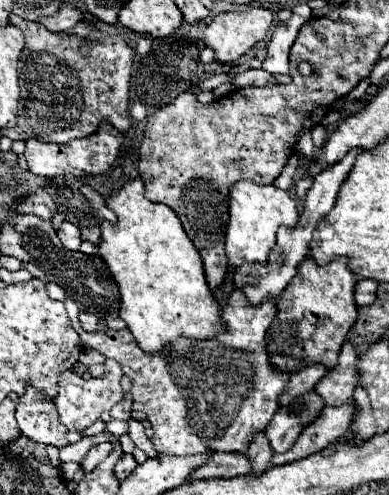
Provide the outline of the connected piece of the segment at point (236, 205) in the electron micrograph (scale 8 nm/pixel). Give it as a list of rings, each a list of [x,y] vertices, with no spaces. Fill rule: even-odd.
[[[252,181],[234,183],[228,201],[228,225],[226,225],[226,257],[238,267],[242,263],[266,263],[270,247],[274,247],[274,235],[278,227],[294,227],[298,223],[296,201],[274,185],[256,185]]]

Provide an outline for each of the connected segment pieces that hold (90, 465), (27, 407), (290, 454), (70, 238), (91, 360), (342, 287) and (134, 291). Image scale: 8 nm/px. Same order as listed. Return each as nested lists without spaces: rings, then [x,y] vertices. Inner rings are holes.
[[[100,443],[100,445],[94,445],[90,451],[88,451],[88,455],[86,455],[86,459],[82,461],[82,469],[84,469],[84,473],[90,473],[90,471],[94,471],[104,459],[106,459],[106,455],[112,451],[112,445],[110,443]]]
[[[24,395],[16,411],[16,421],[28,439],[44,445],[54,445],[58,449],[68,445],[68,429],[60,423],[54,403],[42,401],[36,395]]]
[[[352,401],[344,403],[342,407],[330,407],[330,409],[326,407],[318,415],[318,419],[314,419],[314,423],[304,427],[304,431],[300,433],[300,437],[296,439],[292,449],[286,453],[274,453],[270,463],[286,465],[286,463],[304,459],[312,453],[318,453],[334,441],[340,441],[346,435],[346,431],[350,429],[352,415],[354,415]]]
[[[62,221],[60,227],[56,229],[56,233],[58,233],[62,245],[64,245],[68,251],[78,251],[78,247],[80,247],[80,243],[82,243],[82,233],[80,233],[80,229],[78,229],[74,223]]]
[[[84,349],[80,355],[80,363],[84,365],[94,365],[94,363],[104,363],[106,357],[102,357],[96,349]]]
[[[306,257],[302,265],[298,265],[298,273],[282,291],[276,305],[276,321],[272,321],[266,331],[266,351],[270,355],[270,363],[278,371],[298,373],[312,363],[320,363],[326,369],[336,365],[340,347],[358,315],[354,305],[354,283],[356,277],[346,267],[344,259],[334,259],[320,267],[314,259]]]
[[[140,177],[128,181],[118,193],[112,193],[106,199],[106,205],[116,215],[116,223],[102,221],[100,229],[100,245],[98,255],[108,265],[110,275],[114,277],[118,291],[120,291],[120,311],[118,317],[126,323],[130,333],[134,335],[138,347],[146,353],[160,351],[166,343],[186,337],[190,341],[198,339],[210,339],[214,331],[218,331],[218,303],[214,301],[214,295],[206,283],[202,259],[184,233],[184,227],[176,213],[168,205],[152,203],[144,197],[144,183]]]

